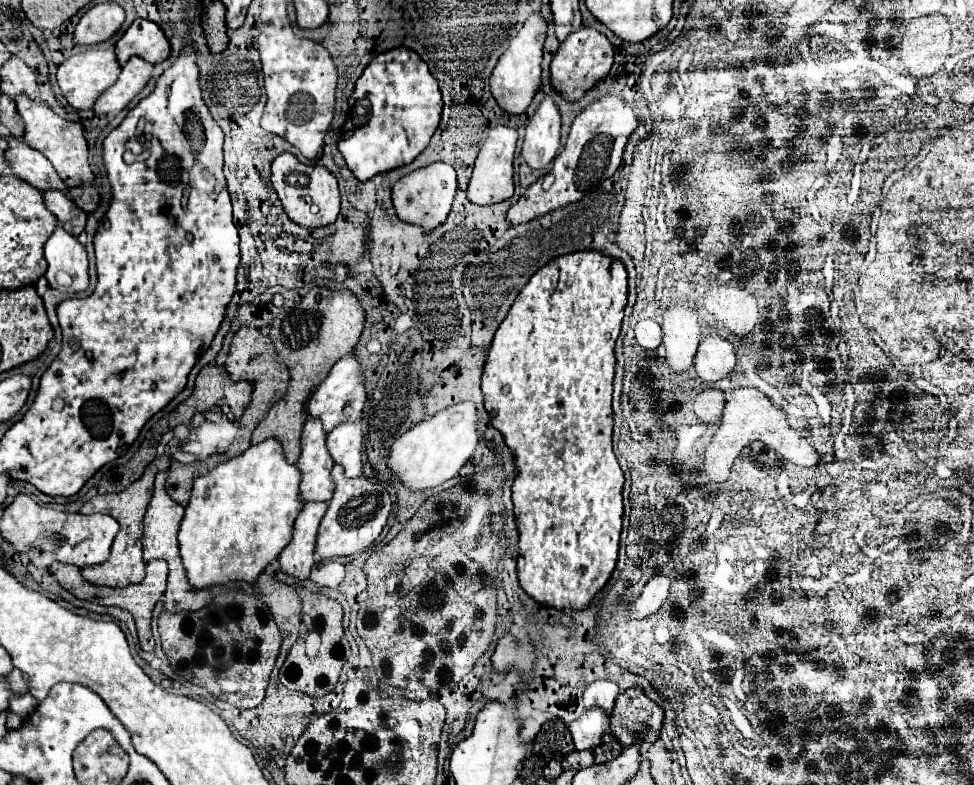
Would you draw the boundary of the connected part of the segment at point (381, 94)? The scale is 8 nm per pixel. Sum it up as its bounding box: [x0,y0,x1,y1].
[339,45,443,181]

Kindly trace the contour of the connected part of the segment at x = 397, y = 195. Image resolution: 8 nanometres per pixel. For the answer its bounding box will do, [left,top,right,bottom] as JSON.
[393,161,457,231]

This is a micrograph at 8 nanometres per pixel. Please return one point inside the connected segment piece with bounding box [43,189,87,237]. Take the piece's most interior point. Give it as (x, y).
(70, 216)

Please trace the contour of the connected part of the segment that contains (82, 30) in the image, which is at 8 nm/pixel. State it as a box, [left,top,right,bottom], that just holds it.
[75,1,125,45]

